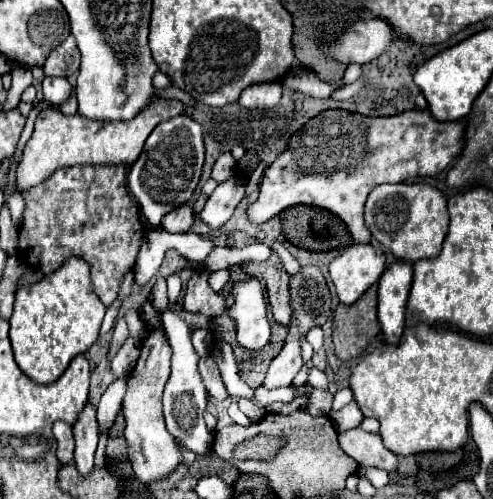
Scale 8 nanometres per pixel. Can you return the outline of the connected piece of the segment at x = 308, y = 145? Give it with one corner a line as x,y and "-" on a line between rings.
325,110
311,118
283,154
265,170
259,200
247,210
253,224
263,224
295,204
311,204
337,214
357,244
371,242
363,208
369,192
379,184
405,182
415,176
443,172
463,148
465,120
437,122
429,110
407,110
387,118
369,118
347,110

